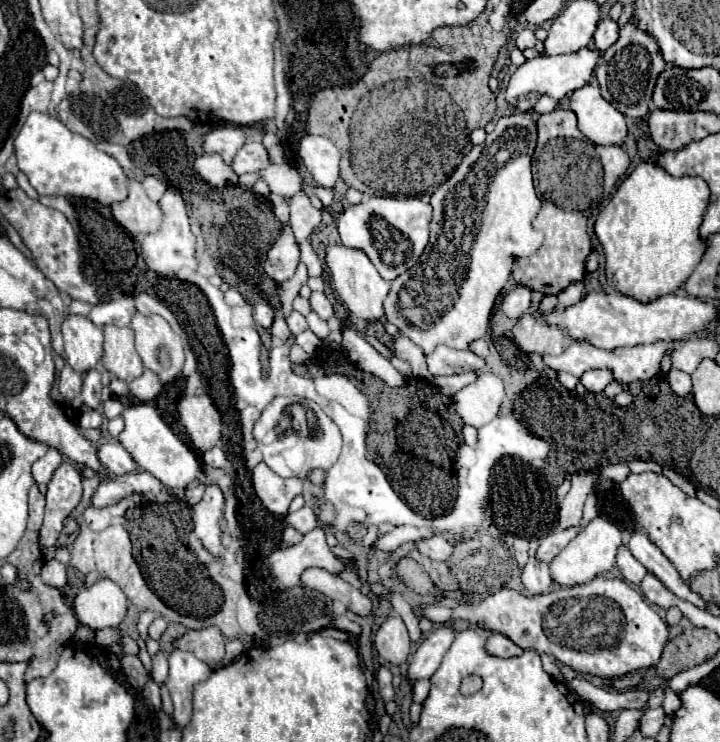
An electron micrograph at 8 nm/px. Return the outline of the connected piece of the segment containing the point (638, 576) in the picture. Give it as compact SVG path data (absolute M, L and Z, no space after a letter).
M622 546L618 550L618 558L616 558L616 566L620 568L622 572L622 578L628 582L628 584L640 584L642 578L646 576L646 568L630 554L630 550L626 546Z

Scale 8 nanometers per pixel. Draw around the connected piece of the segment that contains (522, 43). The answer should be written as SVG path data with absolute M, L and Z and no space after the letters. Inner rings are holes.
M522 30L522 32L516 36L516 48L518 48L518 50L534 48L534 44L536 44L536 38L534 38L534 32L532 32L532 30Z

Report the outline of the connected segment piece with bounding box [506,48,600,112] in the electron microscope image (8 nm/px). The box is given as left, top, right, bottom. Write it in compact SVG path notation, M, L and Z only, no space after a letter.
M582 48L580 52L568 54L566 58L564 58L564 54L560 54L560 56L528 60L510 76L510 82L506 86L506 102L520 112L528 112L534 108L534 104L544 94L548 94L556 100L562 100L564 96L572 94L576 88L582 88L584 84L588 84L598 58L600 58L600 52L596 52L594 48Z

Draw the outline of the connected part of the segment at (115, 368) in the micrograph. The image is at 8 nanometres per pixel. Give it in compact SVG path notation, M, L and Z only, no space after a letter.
M112 324L104 326L104 356L102 364L110 374L124 382L136 380L144 368L142 360L134 348L134 332L132 328L118 328Z

